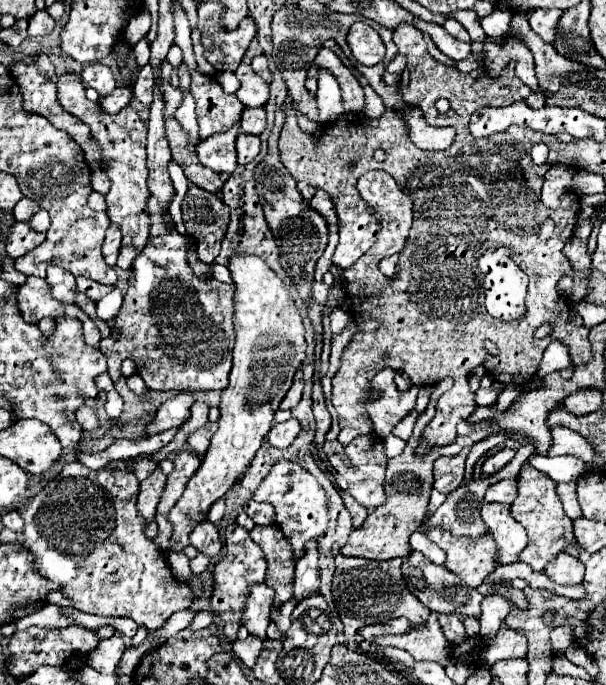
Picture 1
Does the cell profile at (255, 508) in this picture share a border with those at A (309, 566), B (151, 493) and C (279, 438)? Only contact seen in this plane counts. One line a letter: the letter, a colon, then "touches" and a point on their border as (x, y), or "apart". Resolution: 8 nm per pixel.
A: apart
B: apart
C: apart

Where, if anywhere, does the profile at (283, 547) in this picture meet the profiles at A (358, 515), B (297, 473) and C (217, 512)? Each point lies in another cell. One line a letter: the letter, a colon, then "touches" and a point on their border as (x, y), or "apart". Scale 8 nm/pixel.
A: apart
B: touches (287, 541)
C: apart

